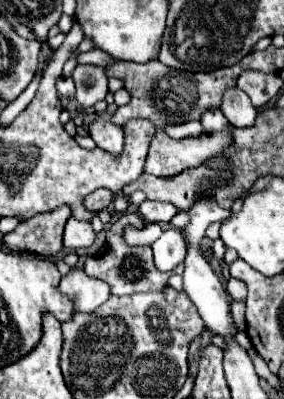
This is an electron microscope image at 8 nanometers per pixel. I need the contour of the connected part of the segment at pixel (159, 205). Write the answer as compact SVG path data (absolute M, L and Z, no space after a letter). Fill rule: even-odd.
M146 199L140 207L138 207L140 215L148 221L148 223L170 223L170 219L178 213L178 209L172 203L162 203L162 201L150 201Z

